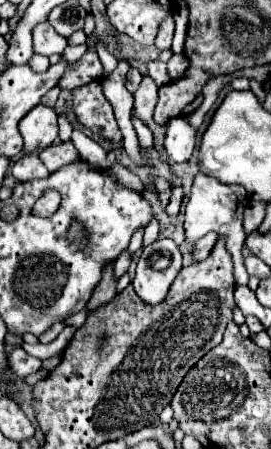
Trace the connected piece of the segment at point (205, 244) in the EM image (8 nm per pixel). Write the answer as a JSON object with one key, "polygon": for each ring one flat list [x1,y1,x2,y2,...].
{"polygon":[[209,232,204,237,201,237,197,243,195,243,195,247,191,249,191,255,193,255,193,259,195,261,201,261,201,259,205,259,209,253,211,253,211,247,215,245,217,241,218,234]]}

